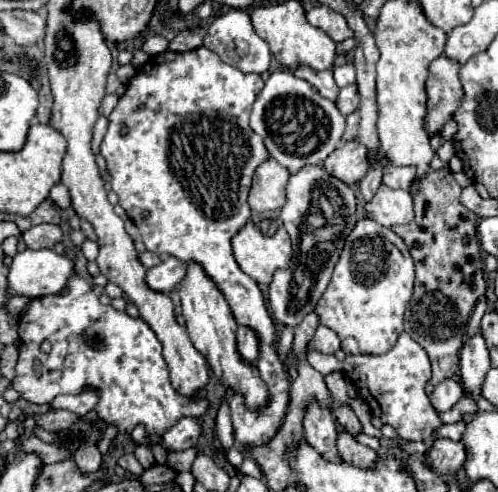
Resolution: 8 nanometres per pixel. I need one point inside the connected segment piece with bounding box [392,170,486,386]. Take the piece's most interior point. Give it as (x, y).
(442, 239)

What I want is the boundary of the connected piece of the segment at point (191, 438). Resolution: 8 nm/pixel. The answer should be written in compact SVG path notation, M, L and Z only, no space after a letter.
M180 418L180 422L162 436L162 444L168 450L186 450L198 442L200 434L202 426L196 418Z

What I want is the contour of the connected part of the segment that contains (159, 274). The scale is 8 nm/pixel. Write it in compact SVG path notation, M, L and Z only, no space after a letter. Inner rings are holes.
M168 256L158 266L148 270L146 284L152 290L168 294L170 290L176 288L176 284L180 284L180 280L184 280L184 272L186 272L186 264L174 256Z

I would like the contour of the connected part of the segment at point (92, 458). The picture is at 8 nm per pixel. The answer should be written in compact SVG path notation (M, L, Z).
M80 444L78 452L74 454L74 460L82 468L82 472L94 472L102 464L102 456L100 456L96 444Z

